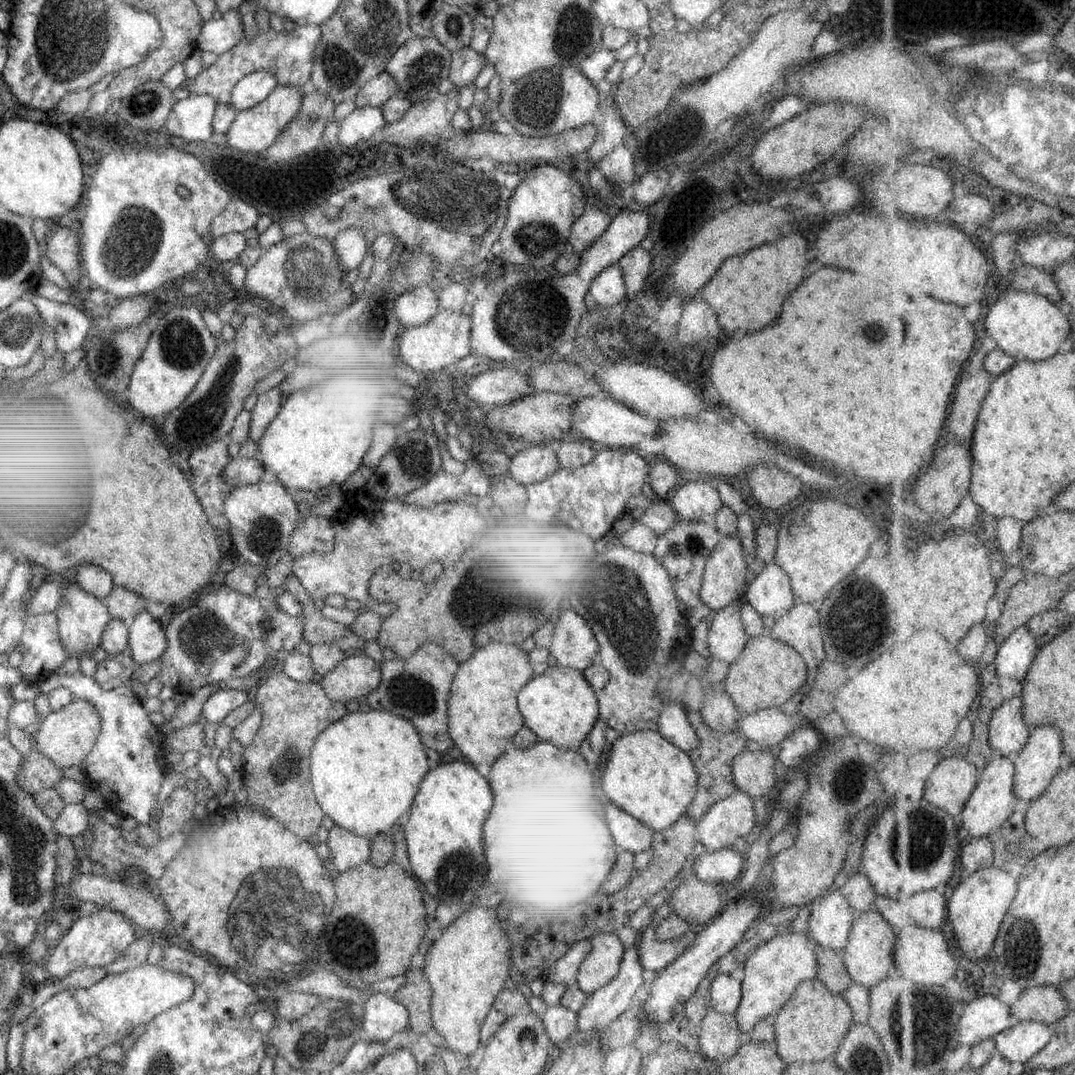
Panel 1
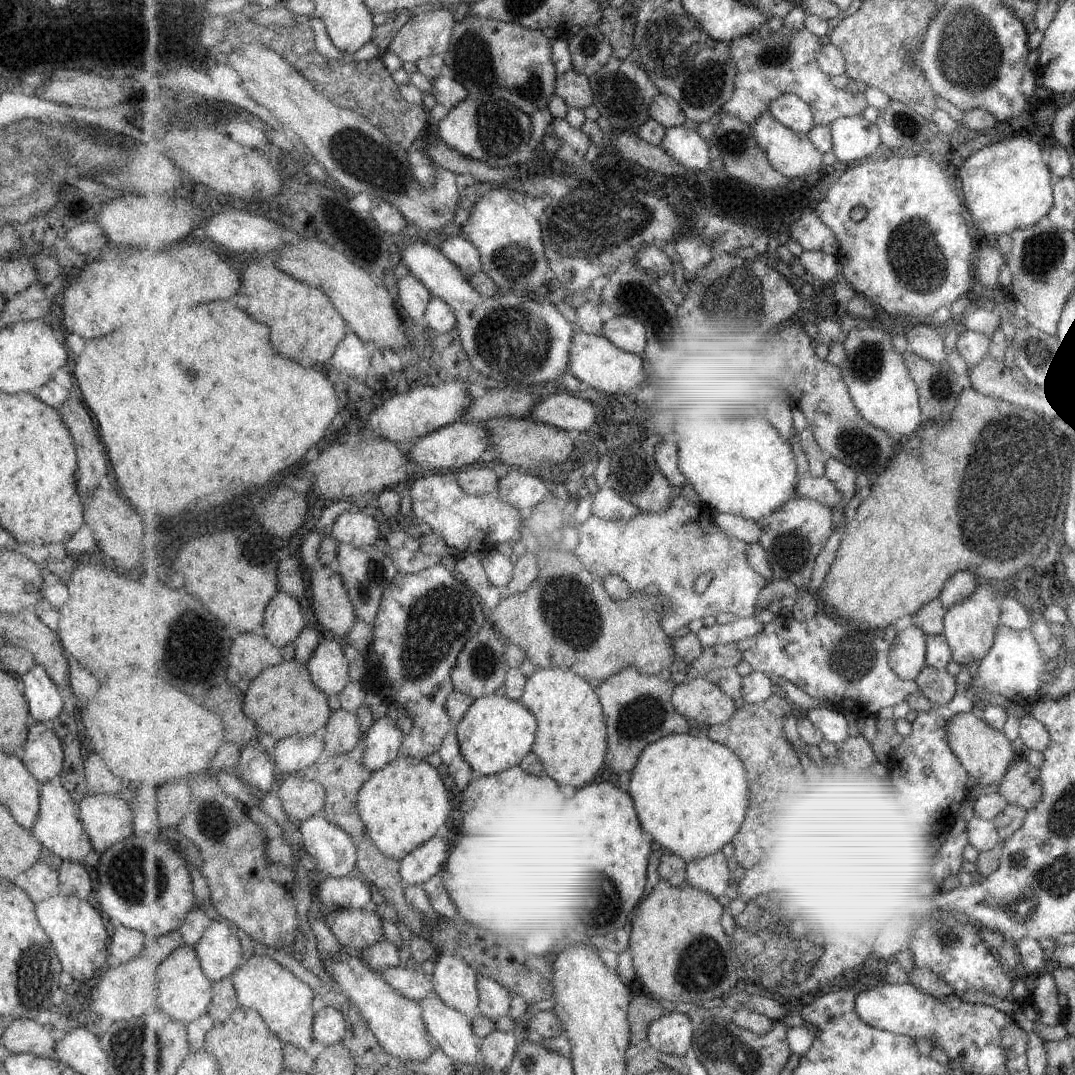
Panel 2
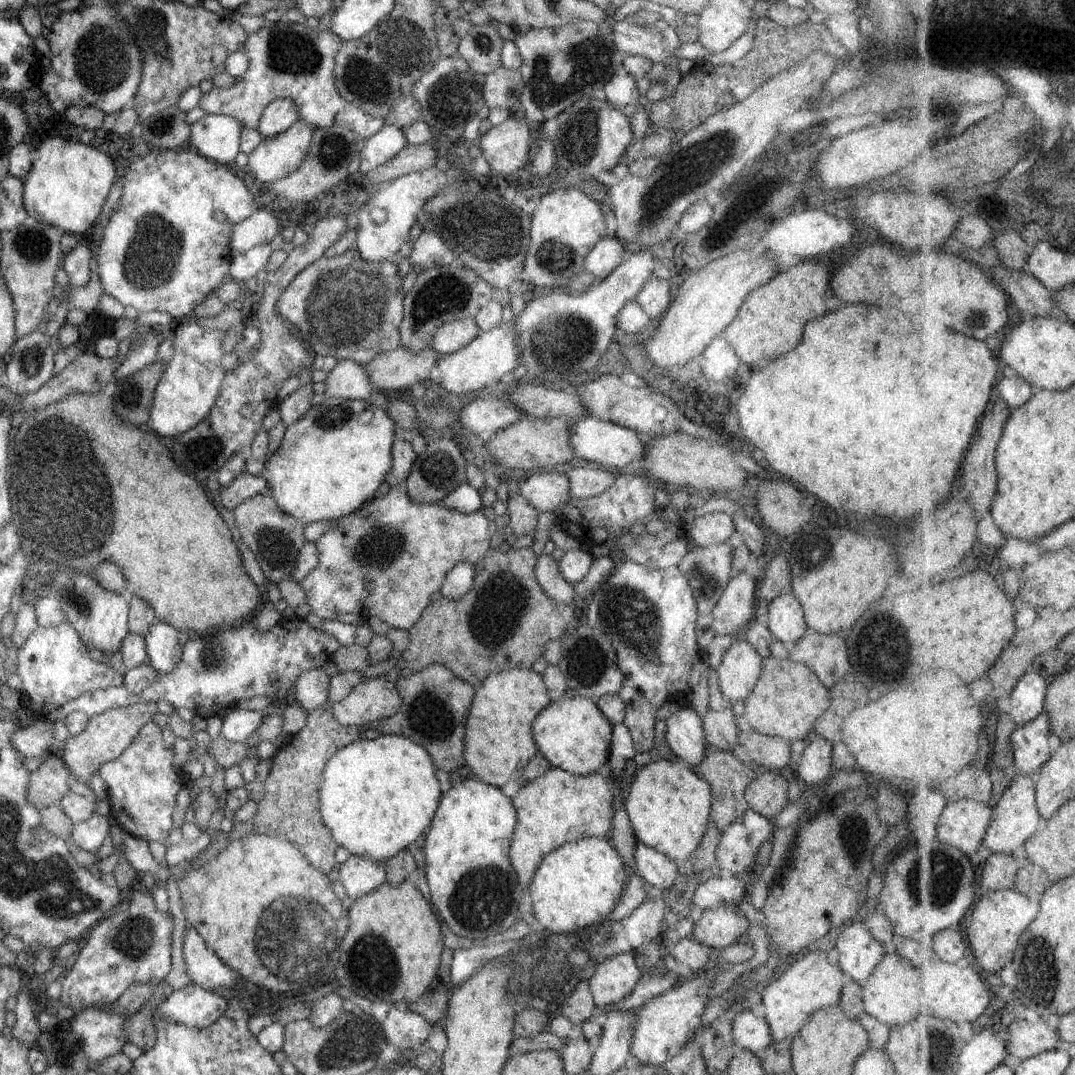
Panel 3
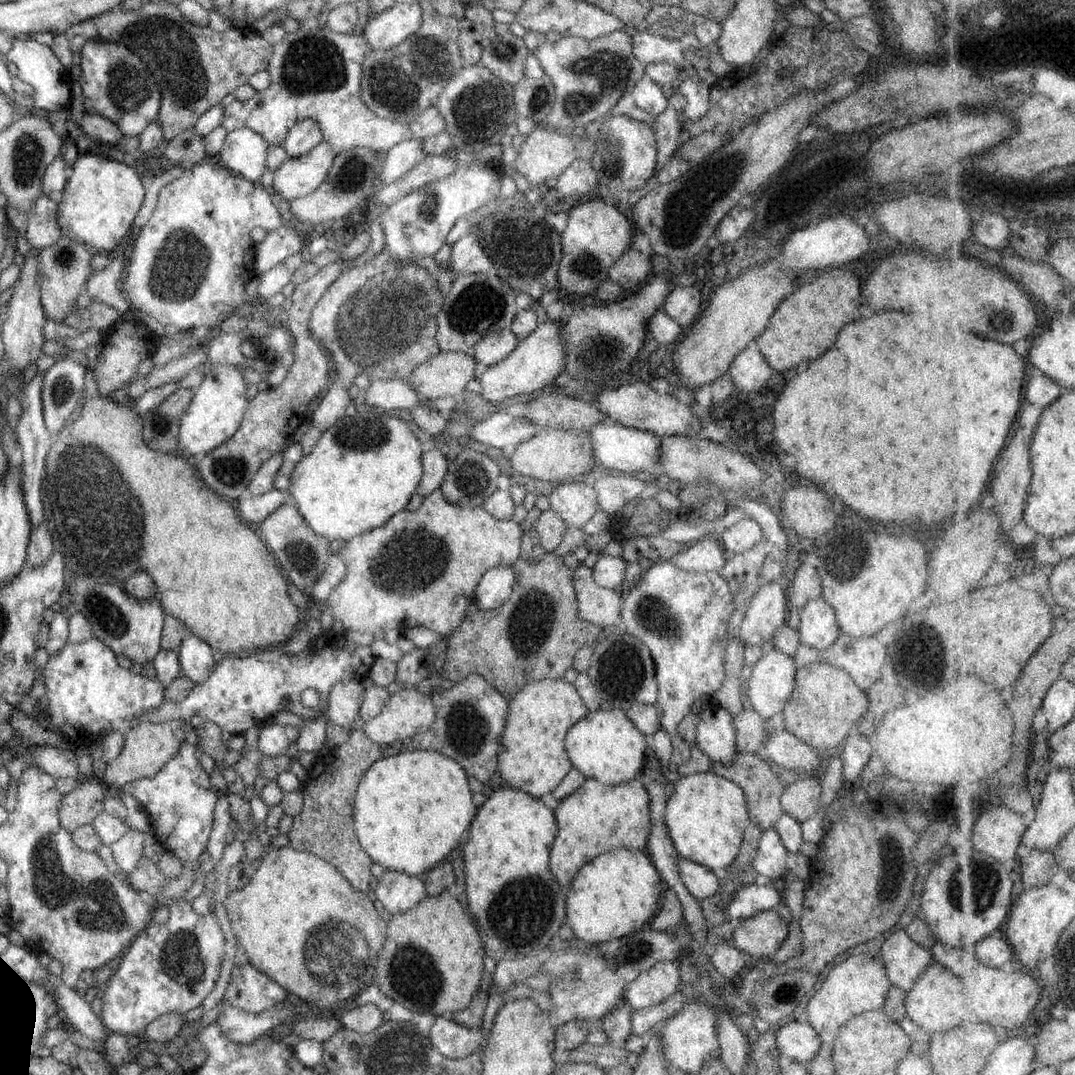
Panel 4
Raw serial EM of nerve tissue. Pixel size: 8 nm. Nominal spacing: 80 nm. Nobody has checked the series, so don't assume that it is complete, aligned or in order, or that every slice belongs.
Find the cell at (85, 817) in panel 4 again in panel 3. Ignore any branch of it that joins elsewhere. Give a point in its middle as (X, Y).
(48, 784)

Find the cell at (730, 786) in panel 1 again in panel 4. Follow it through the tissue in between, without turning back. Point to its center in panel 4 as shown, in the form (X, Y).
(762, 788)

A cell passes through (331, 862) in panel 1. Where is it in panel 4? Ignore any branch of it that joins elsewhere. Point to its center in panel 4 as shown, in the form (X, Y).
(397, 892)

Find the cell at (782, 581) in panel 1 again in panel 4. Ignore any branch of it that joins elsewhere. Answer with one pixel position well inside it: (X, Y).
(817, 628)

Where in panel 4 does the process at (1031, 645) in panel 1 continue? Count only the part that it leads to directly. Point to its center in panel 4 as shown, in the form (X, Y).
(1061, 706)

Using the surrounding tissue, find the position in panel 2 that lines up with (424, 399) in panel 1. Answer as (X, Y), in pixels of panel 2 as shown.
(621, 422)

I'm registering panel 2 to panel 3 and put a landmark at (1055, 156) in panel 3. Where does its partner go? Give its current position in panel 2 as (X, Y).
(19, 156)

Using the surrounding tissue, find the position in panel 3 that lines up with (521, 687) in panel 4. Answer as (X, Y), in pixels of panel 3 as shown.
(483, 675)

